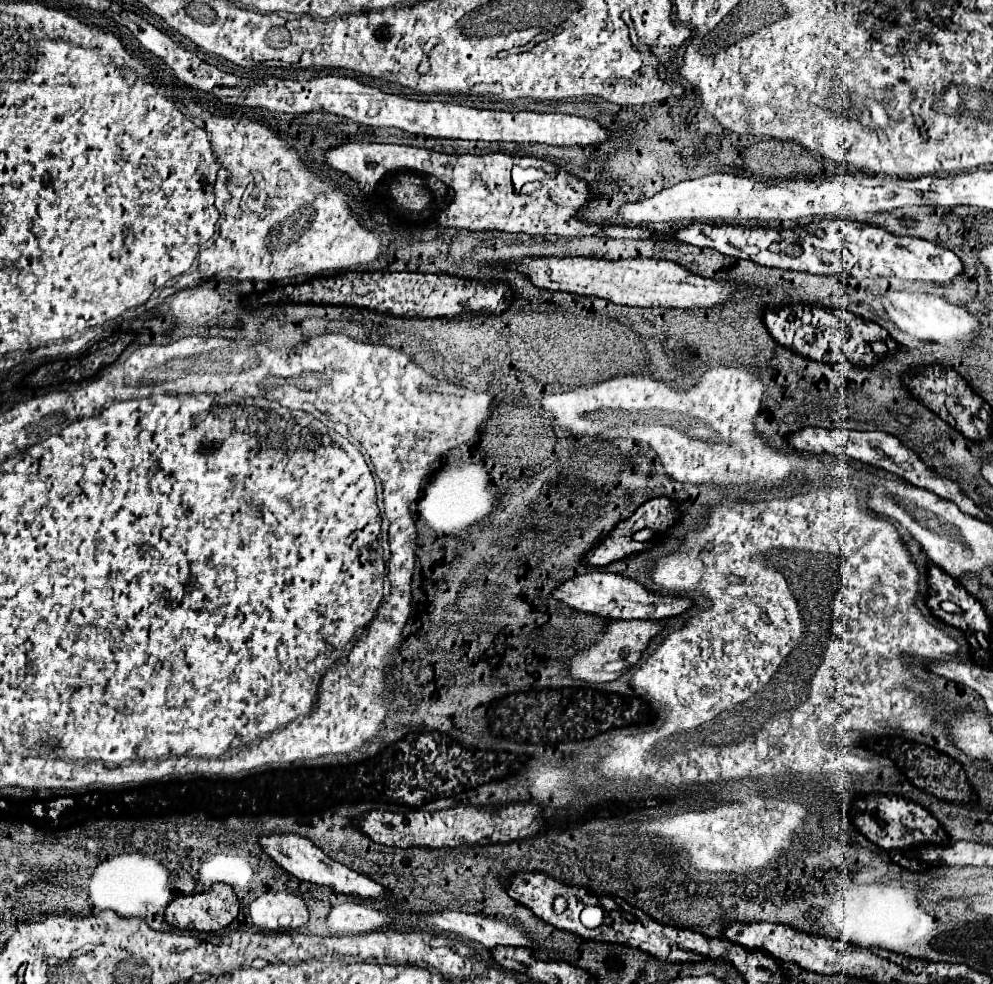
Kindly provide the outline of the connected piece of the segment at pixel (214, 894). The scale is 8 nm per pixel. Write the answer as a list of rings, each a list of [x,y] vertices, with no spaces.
[[[214,885],[206,893],[182,895],[166,907],[166,923],[176,929],[220,931],[238,915],[238,899],[228,885]]]

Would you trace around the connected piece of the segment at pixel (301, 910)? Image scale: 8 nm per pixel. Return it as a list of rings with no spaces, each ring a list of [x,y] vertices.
[[[278,891],[278,893],[264,893],[250,903],[250,917],[254,925],[262,931],[276,933],[290,928],[298,929],[308,921],[308,909],[304,901],[296,895]]]

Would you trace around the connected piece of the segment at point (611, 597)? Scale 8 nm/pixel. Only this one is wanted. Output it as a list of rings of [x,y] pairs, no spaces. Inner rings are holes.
[[[594,571],[594,573],[568,579],[552,595],[576,611],[596,613],[600,617],[612,617],[612,619],[652,619],[656,621],[656,619],[680,615],[684,609],[692,605],[690,599],[682,599],[682,597],[656,597],[632,579],[626,579],[614,573],[602,573],[602,571]]]

